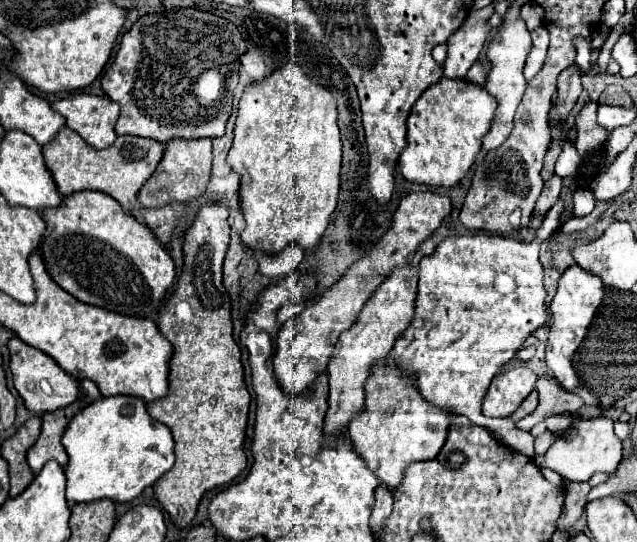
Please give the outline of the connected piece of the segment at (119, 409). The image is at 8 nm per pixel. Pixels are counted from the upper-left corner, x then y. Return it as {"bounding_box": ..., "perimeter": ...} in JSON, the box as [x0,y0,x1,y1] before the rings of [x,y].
{"bounding_box":[61,396,175,506],"perimeter":[[[133,396],[97,398],[95,404],[89,404],[69,420],[61,444],[69,456],[65,494],[71,506],[99,498],[129,502],[175,464],[175,442],[169,428],[153,420],[147,414],[145,402]]]}

